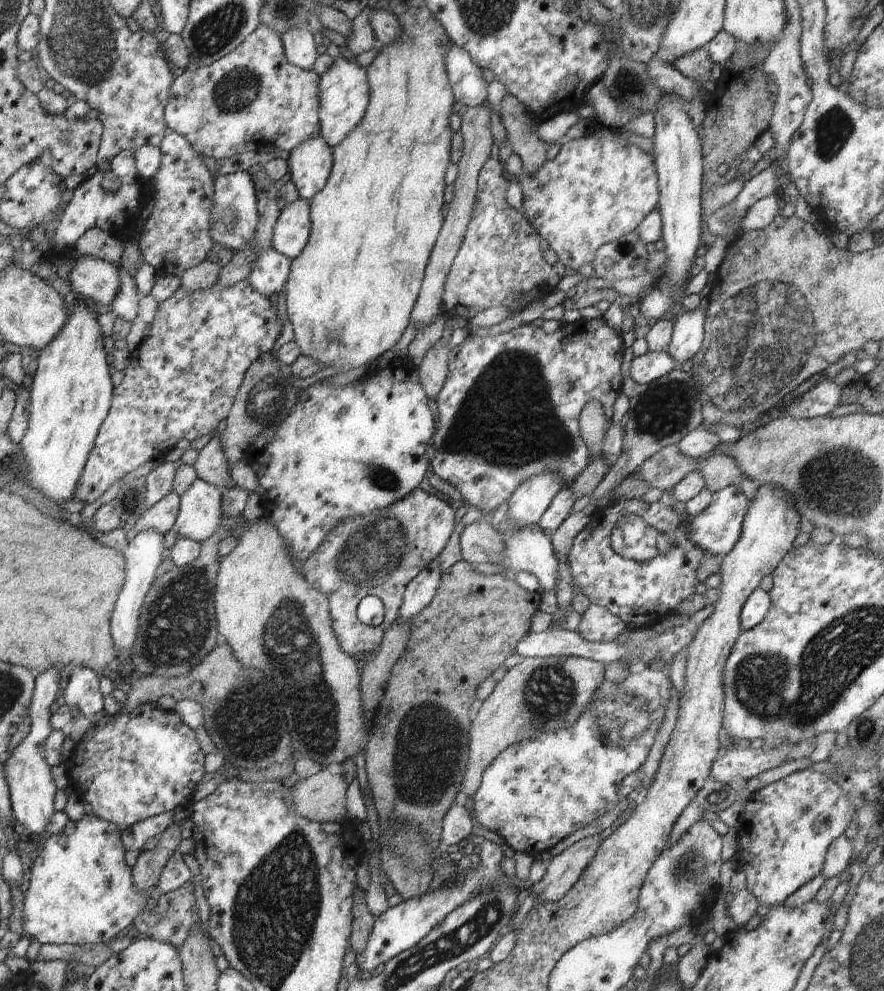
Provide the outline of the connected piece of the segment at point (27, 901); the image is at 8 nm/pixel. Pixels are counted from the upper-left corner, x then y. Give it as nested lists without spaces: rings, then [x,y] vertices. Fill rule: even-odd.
[[[87,809],[78,821],[68,821],[65,831],[50,835],[42,852],[30,863],[30,886],[24,892],[23,932],[45,945],[81,945],[108,943],[118,932],[130,926],[140,915],[150,897],[142,895],[134,886],[131,868],[124,860],[125,848],[121,830],[111,822],[96,816]]]

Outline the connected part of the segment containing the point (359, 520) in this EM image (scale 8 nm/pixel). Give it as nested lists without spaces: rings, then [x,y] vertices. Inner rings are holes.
[[[419,487],[400,500],[396,500],[387,507],[374,509],[365,515],[354,515],[338,521],[316,550],[301,566],[301,575],[311,587],[323,592],[329,602],[329,613],[332,630],[341,649],[351,657],[360,652],[374,652],[379,648],[383,639],[383,632],[399,618],[399,608],[403,601],[408,583],[431,560],[436,559],[442,549],[448,544],[448,539],[454,530],[455,510],[444,500],[423,491]],[[376,595],[384,606],[384,620],[377,627],[364,625],[356,617],[358,603],[365,596]]]

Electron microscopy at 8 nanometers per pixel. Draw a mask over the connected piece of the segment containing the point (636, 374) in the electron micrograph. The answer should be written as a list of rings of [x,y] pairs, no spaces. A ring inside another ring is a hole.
[[[649,350],[642,356],[633,357],[630,372],[634,382],[645,385],[678,368],[675,360],[666,351]]]

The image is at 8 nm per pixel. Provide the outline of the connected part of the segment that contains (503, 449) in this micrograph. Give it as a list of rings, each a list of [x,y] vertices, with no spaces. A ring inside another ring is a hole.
[[[578,319],[573,323],[564,323],[556,332],[546,334],[541,328],[530,323],[527,325],[513,328],[510,332],[497,335],[470,335],[466,341],[456,346],[449,346],[451,355],[447,362],[447,373],[444,384],[435,398],[436,408],[438,409],[438,423],[435,424],[435,431],[431,438],[431,446],[434,448],[434,458],[429,463],[434,474],[440,476],[456,488],[463,496],[463,501],[468,505],[474,506],[482,513],[486,514],[496,510],[498,505],[504,503],[512,496],[512,493],[520,486],[523,480],[531,476],[546,471],[554,471],[565,486],[569,481],[575,478],[585,470],[586,466],[593,459],[590,449],[586,446],[582,438],[578,420],[579,413],[589,403],[589,401],[599,401],[603,406],[603,411],[608,420],[612,420],[612,406],[621,388],[621,358],[623,350],[626,348],[625,339],[622,334],[618,334],[614,329],[608,328],[608,325],[602,320]]]

